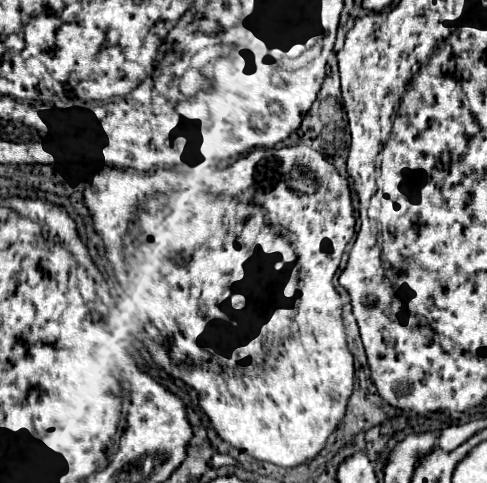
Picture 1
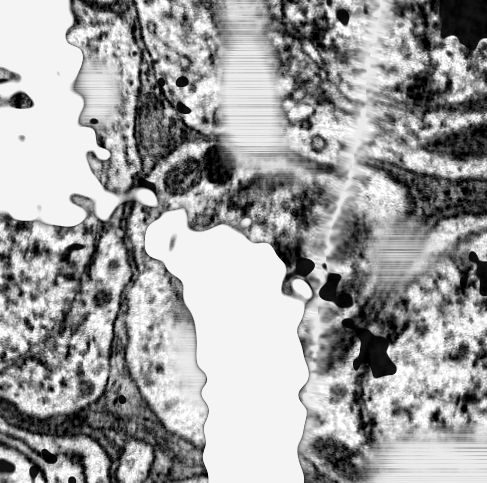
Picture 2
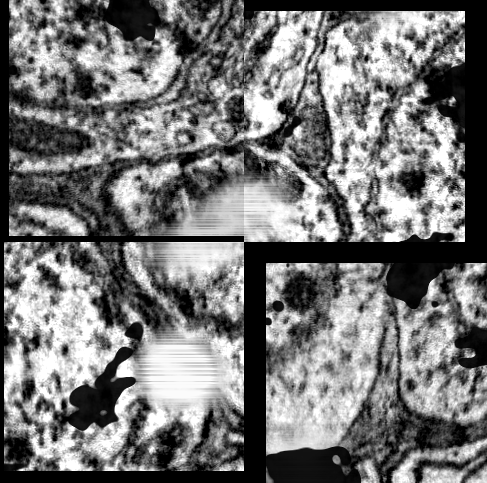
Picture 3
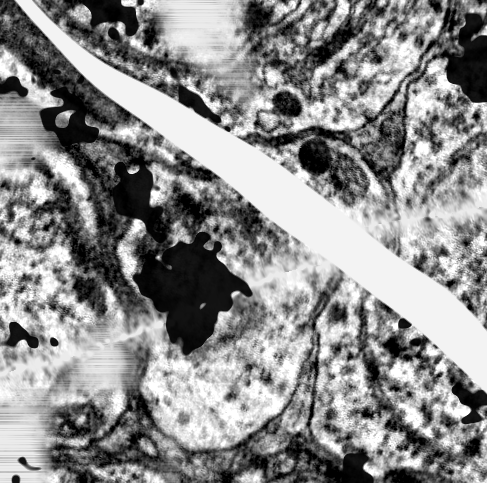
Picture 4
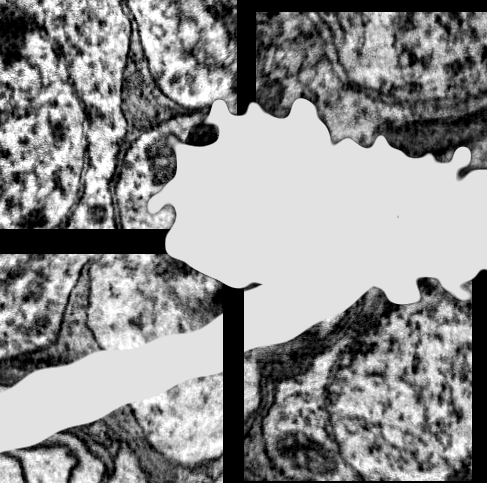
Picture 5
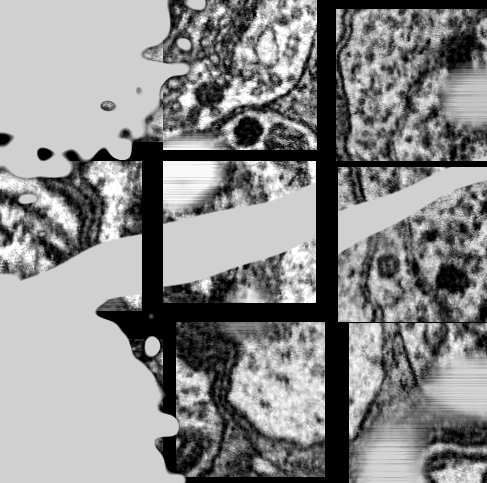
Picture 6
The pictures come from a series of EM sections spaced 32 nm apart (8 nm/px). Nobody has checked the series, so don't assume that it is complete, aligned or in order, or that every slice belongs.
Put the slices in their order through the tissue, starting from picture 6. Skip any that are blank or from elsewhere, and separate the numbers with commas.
6, 5, 4, 3, 2, 1

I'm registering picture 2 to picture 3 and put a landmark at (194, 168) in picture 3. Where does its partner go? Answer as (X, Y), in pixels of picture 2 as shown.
(304, 181)

